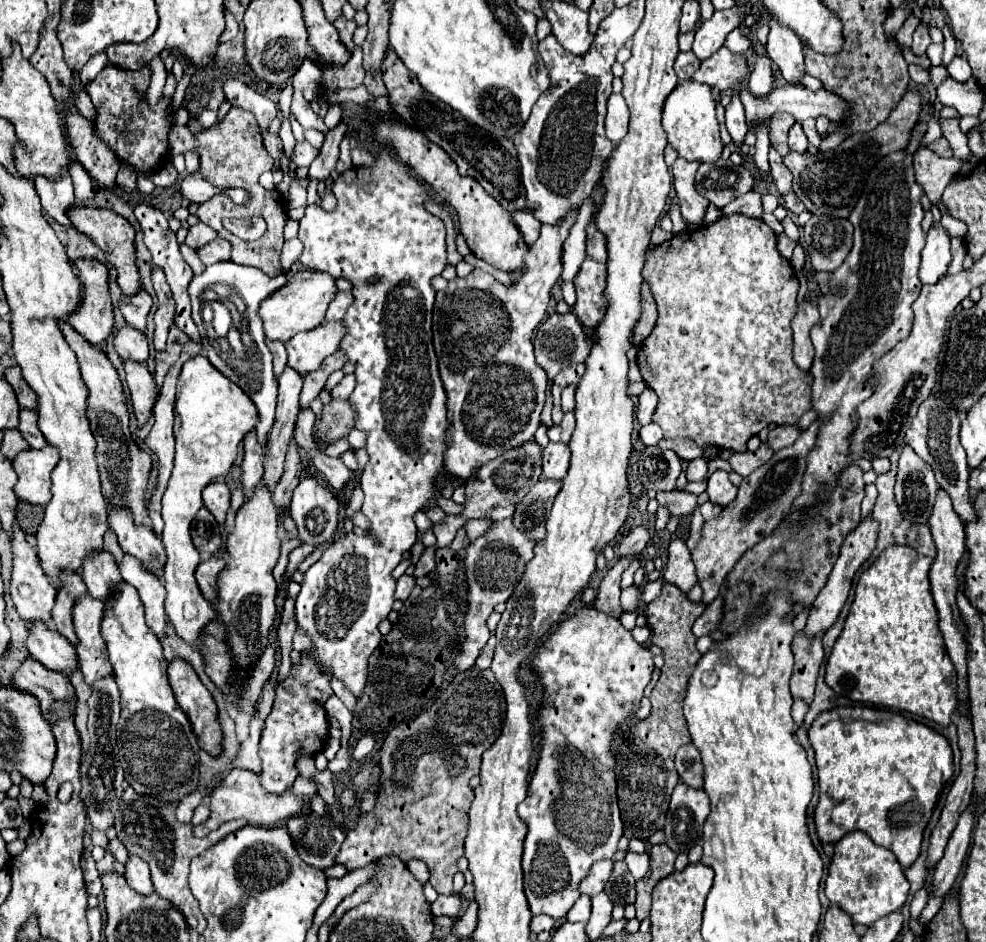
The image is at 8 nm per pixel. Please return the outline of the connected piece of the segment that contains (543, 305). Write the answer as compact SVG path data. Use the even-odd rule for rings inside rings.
M577 210L555 226L543 224L541 236L529 246L523 260L523 274L511 286L503 286L493 276L473 270L465 278L449 280L443 292L437 292L433 306L433 346L437 352L441 380L447 392L447 450L445 468L461 482L477 472L477 468L501 452L531 440L539 428L539 414L545 402L547 376L533 356L533 336L539 322L547 314L549 292L561 274L561 246L569 236L569 228L577 220Z

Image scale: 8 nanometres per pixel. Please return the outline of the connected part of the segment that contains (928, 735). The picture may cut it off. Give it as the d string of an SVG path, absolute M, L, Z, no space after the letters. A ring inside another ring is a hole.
M845 706L821 712L809 728L809 742L815 750L819 776L819 804L815 808L815 826L821 842L839 842L853 830L863 830L877 846L891 850L903 868L909 868L921 850L923 830L931 818L937 794L943 782L953 776L953 754L947 738L933 728L887 710Z

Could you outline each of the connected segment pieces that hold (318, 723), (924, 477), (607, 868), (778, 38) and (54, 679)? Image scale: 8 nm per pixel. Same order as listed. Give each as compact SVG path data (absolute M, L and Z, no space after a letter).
M301 652L301 662L293 664L289 676L277 684L277 696L273 710L265 720L265 728L259 740L261 758L261 786L271 794L281 794L293 786L299 776L297 760L301 756L315 756L321 752L329 740L329 720L325 712L325 700L333 696L329 686L331 678L315 662L311 652Z
M909 446L899 456L899 470L895 482L895 498L905 520L913 524L927 524L939 484L933 470Z
M601 860L601 862L595 862L591 866L591 872L589 876L581 882L581 894L587 894L587 896L593 896L593 894L599 894L603 892L609 876L611 876L611 868L613 868L613 860Z
M765 8L765 12L769 14L769 28L771 28L769 30L769 40L765 44L767 56L779 66L783 78L789 84L799 82L799 76L805 74L801 40L793 30L779 24L779 20L775 20L773 14L767 8Z
M27 656L27 660L23 660L23 664L13 672L13 688L35 696L43 714L49 714L49 706L55 700L69 700L71 708L75 710L77 698L69 676L45 668L31 656Z

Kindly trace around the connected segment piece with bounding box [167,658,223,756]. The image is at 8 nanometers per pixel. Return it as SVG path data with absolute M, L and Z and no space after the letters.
M173 658L169 662L169 668L167 668L167 676L169 676L169 684L175 692L175 698L177 698L177 704L181 706L181 710L187 714L191 726L193 726L193 732L197 736L197 742L199 746L209 752L211 756L219 756L221 752L221 728L219 728L219 722L217 722L217 706L215 706L215 700L211 696L211 692L203 686L203 682L199 680L199 676L195 674L193 666L187 664L185 660L181 658Z

